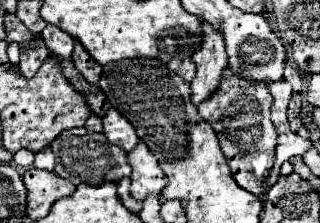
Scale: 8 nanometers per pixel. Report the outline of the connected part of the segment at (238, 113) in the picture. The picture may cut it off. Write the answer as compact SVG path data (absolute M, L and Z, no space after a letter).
M229 69L223 75L223 83L219 83L219 91L199 107L199 115L213 127L217 133L221 151L231 167L233 179L239 187L253 195L267 193L267 177L275 163L275 143L277 133L269 119L271 109L271 93L261 81L245 81L235 77Z

